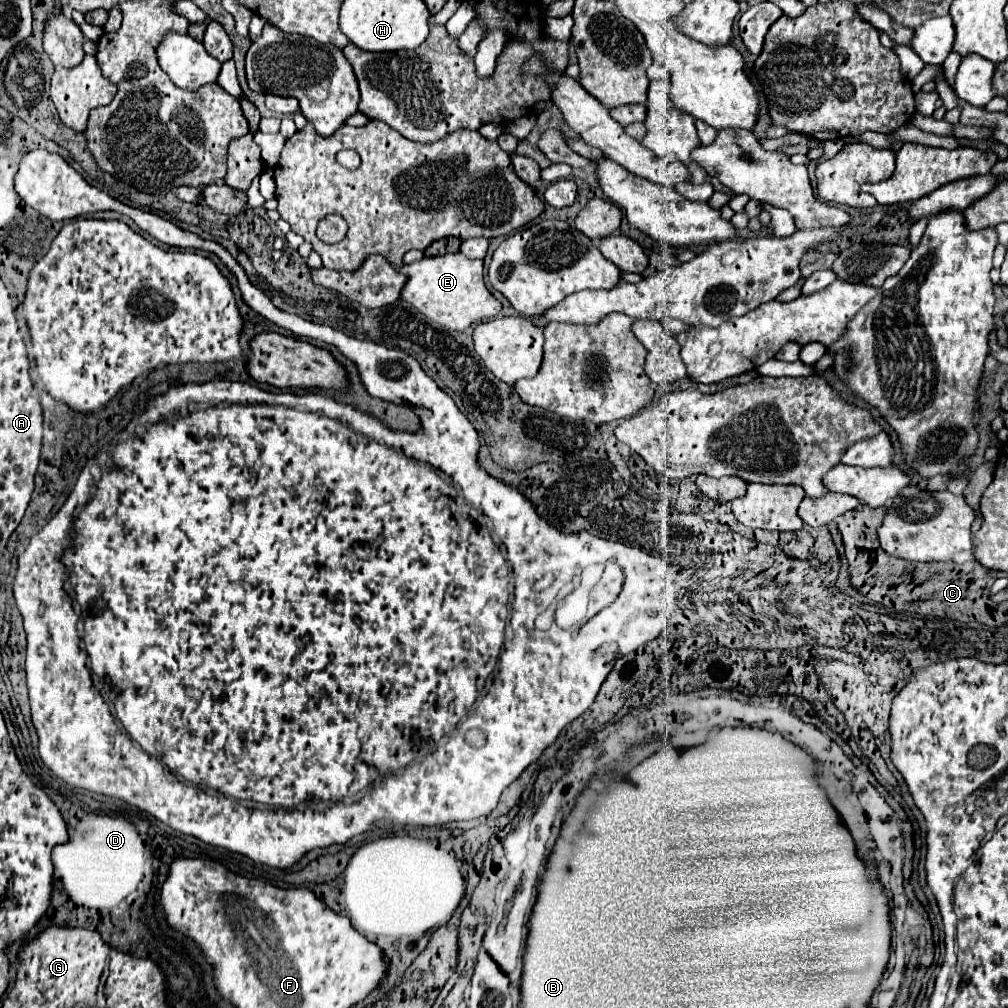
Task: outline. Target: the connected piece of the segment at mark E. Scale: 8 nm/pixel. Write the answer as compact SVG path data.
M460 252L432 258L424 256L412 264L402 264L400 272L408 278L400 298L422 314L446 314L446 324L454 324L454 330L466 330L472 324L494 318L502 310L502 304L484 284L482 260L470 260Z

